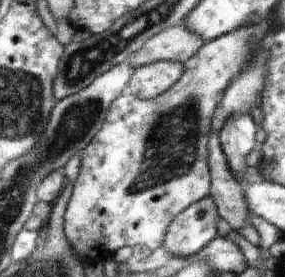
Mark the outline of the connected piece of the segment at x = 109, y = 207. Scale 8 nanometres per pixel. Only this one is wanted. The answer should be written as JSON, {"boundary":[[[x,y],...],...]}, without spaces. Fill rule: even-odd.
{"boundary":[[[256,24],[249,28],[239,28],[231,33],[219,36],[214,40],[206,41],[197,53],[189,58],[184,64],[184,70],[181,77],[174,83],[165,93],[158,95],[156,98],[142,100],[136,95],[129,92],[123,93],[117,97],[109,106],[106,113],[105,121],[102,123],[101,129],[93,136],[89,145],[82,149],[80,155],[80,172],[79,177],[75,180],[72,194],[64,213],[64,234],[67,239],[73,244],[78,256],[81,259],[89,259],[89,261],[106,261],[111,260],[113,254],[120,247],[129,245],[145,245],[150,250],[156,250],[164,243],[164,237],[168,230],[169,224],[179,215],[184,209],[199,201],[210,193],[210,167],[208,166],[208,133],[214,125],[211,121],[211,116],[217,105],[221,101],[224,91],[229,87],[233,78],[240,74],[241,64],[246,60],[247,54],[252,54],[252,44],[247,44],[246,41],[252,38],[253,34],[265,37],[267,28],[265,24]]]}

